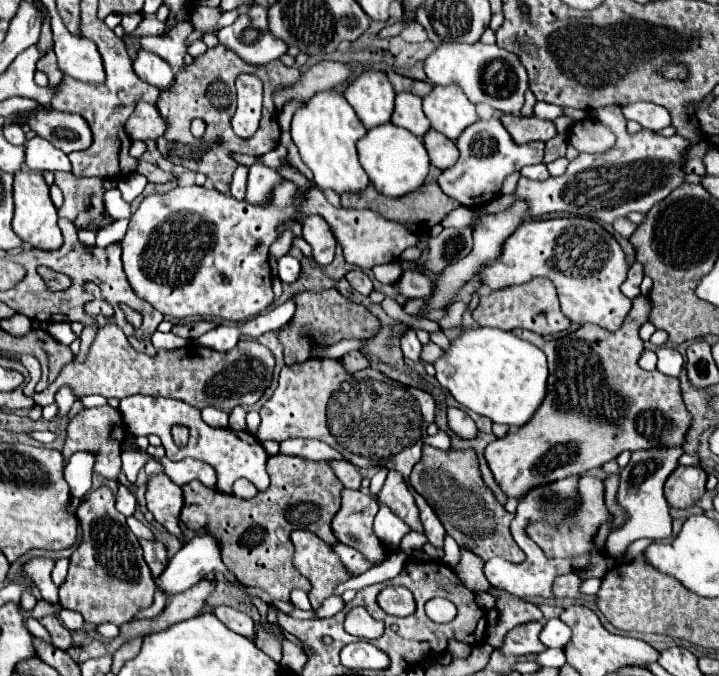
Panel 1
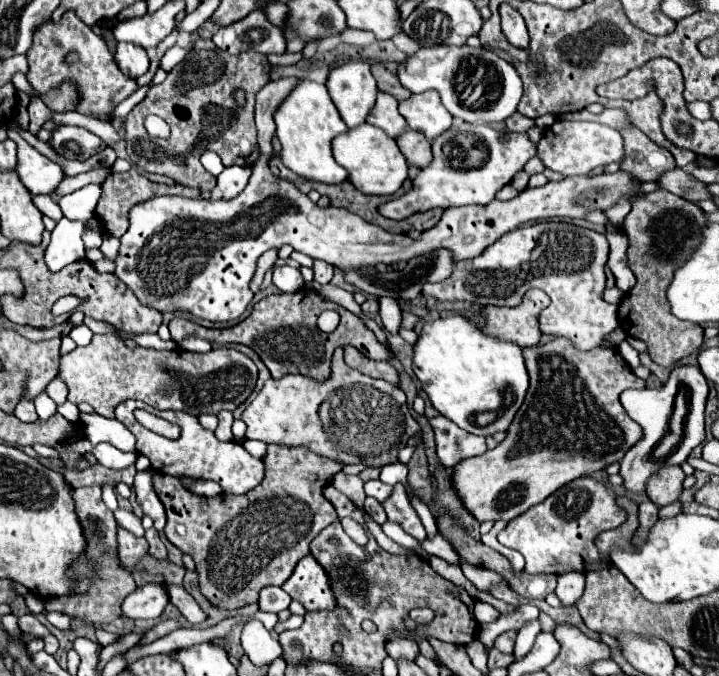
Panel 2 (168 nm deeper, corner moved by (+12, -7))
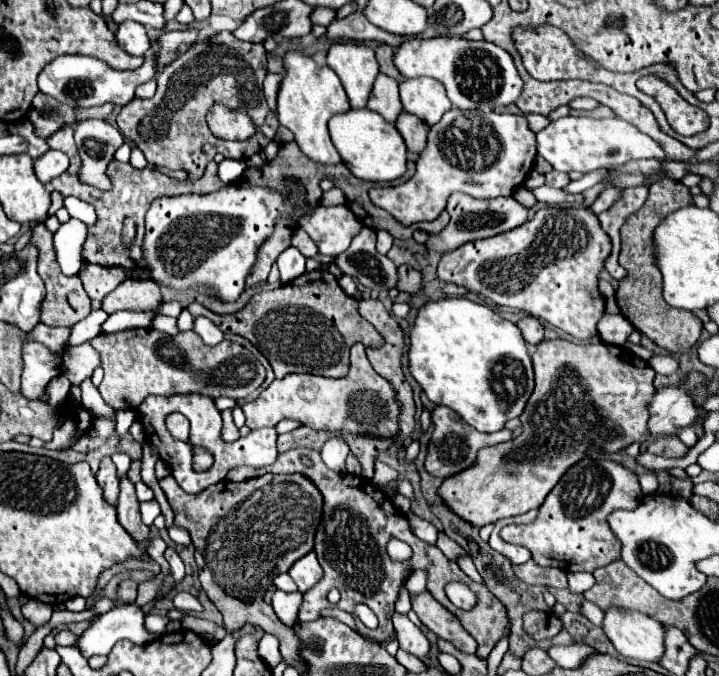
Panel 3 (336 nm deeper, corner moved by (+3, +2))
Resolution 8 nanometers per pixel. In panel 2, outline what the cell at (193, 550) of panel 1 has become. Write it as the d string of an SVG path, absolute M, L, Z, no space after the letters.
M150 582L128 594L122 604L124 616L130 620L158 618L168 604L168 592L164 590L164 586L164 582Z

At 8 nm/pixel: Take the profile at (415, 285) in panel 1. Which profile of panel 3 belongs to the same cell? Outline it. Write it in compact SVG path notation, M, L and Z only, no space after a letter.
M541 207L535 211L533 219L525 221L521 227L507 233L495 235L491 239L469 241L449 253L441 255L437 275L445 283L455 283L467 287L473 293L479 293L491 299L497 305L513 307L525 311L537 319L543 319L565 333L573 335L579 341L597 337L597 323L605 315L605 299L597 289L599 273L611 251L609 235L601 229L597 215L589 207Z

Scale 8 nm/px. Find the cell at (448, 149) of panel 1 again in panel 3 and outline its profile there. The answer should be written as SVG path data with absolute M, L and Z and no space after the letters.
M403 111L403 113L397 117L395 127L397 127L397 131L401 133L401 137L403 137L407 149L409 149L411 153L421 153L421 149L425 149L425 139L427 139L429 127L427 127L421 119L417 119L417 117L413 117L411 113L405 113L405 111Z

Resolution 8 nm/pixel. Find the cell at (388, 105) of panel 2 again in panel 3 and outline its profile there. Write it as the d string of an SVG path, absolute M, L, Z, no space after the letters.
M379 75L377 81L373 83L373 93L369 95L367 109L379 113L385 121L395 123L397 115L403 111L397 81L387 75Z

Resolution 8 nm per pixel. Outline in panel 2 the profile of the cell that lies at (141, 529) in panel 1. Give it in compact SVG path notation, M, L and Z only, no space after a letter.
M118 508L118 510L114 512L114 518L116 518L116 522L118 522L120 528L124 528L124 530L136 534L136 536L144 536L144 528L142 528L142 524L140 524L140 518L134 516L132 512L126 512L126 510Z

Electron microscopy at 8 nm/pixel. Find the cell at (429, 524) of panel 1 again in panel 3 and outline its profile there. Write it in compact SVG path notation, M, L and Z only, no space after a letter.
M355 343L351 347L351 367L343 379L325 379L315 375L287 375L275 379L255 401L245 403L243 413L249 429L275 427L283 419L295 419L311 429L323 429L331 433L349 431L373 437L399 437L399 405L395 391L387 379L375 373L365 347Z

